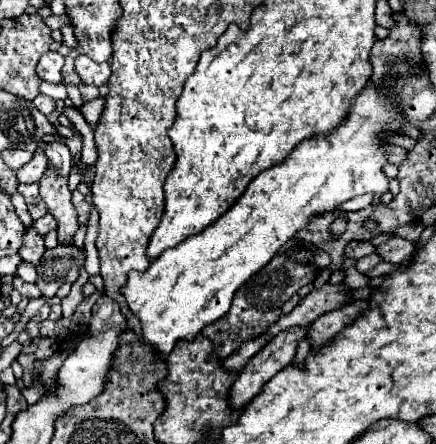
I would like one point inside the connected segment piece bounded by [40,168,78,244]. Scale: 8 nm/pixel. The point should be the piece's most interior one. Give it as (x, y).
(54, 191)

